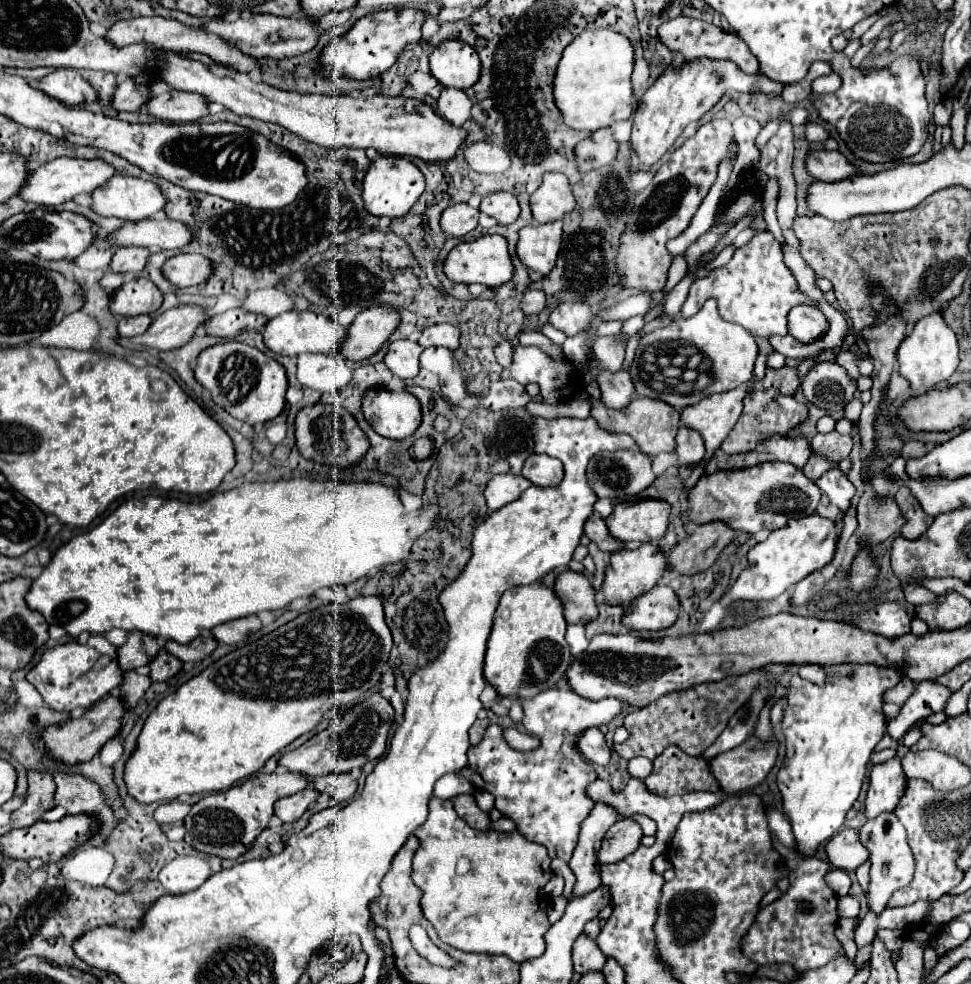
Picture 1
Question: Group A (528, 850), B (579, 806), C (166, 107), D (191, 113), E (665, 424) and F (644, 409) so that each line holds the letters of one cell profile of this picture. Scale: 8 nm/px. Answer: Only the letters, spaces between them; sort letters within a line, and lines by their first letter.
A
B
C D
E F

